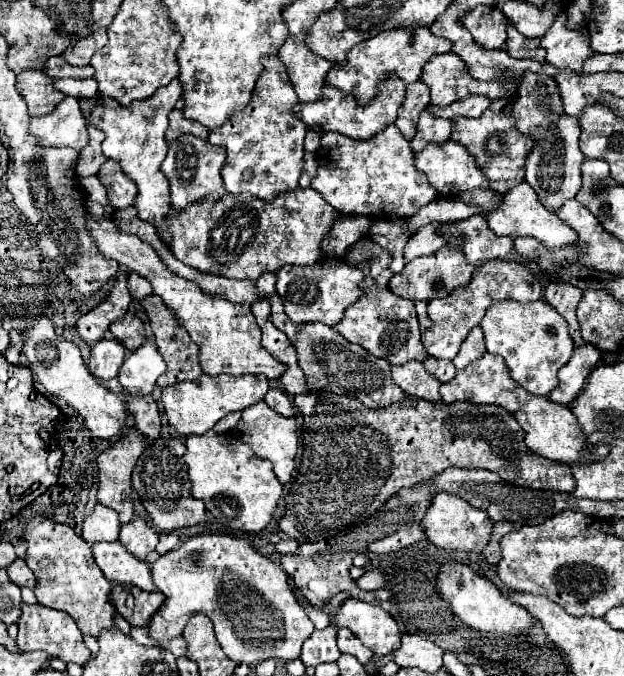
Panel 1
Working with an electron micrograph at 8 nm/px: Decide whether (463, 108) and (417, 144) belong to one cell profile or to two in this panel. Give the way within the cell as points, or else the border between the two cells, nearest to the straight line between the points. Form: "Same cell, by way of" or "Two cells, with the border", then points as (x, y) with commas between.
Two cells, with the border (426, 110), (429, 113), (432, 113), (434, 116), (442, 117), (443, 119), (453, 120)

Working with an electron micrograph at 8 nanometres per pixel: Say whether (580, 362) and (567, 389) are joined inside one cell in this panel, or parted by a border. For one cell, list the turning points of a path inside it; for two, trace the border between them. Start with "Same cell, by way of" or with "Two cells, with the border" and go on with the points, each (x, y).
Same cell, by way of (578, 377)

